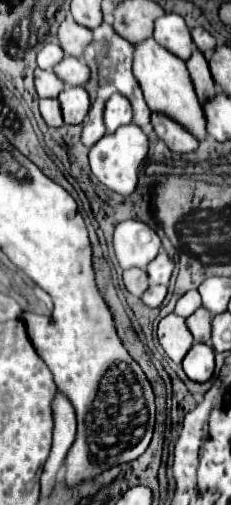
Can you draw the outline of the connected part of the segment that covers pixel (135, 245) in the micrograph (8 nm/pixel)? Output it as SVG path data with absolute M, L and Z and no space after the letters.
M123 221L115 227L113 247L123 269L147 267L161 249L157 233L141 221Z

